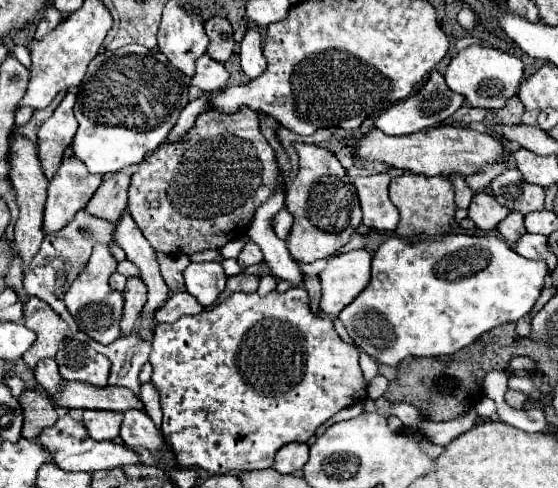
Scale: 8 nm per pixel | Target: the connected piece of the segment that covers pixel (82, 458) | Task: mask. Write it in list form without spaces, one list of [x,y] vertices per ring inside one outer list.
[[[68,413],[62,415],[54,427],[48,427],[36,437],[38,443],[42,443],[48,451],[52,451],[54,463],[64,469],[64,471],[100,471],[100,469],[112,469],[112,467],[122,467],[122,465],[132,465],[138,463],[138,457],[132,449],[126,445],[116,445],[112,441],[94,441],[88,431],[82,427],[82,423],[74,421]]]

